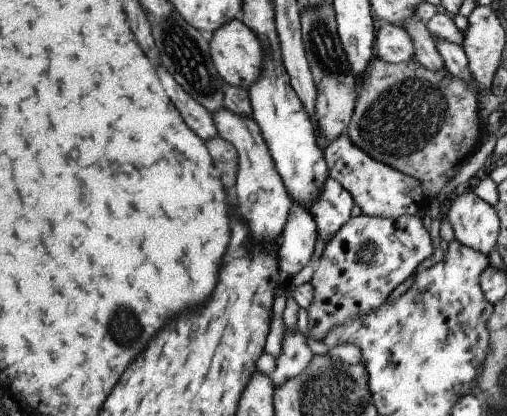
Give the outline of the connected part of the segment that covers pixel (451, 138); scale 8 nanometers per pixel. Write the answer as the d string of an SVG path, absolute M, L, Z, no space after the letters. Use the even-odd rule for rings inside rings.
M415 57L401 64L375 59L369 63L365 75L358 82L354 113L345 135L353 146L372 159L417 179L425 198L433 198L455 178L458 169L467 163L481 145L483 121L478 115L477 89L478 84L472 75L469 82L463 82L453 78L447 71L443 74L432 73L425 70Z

